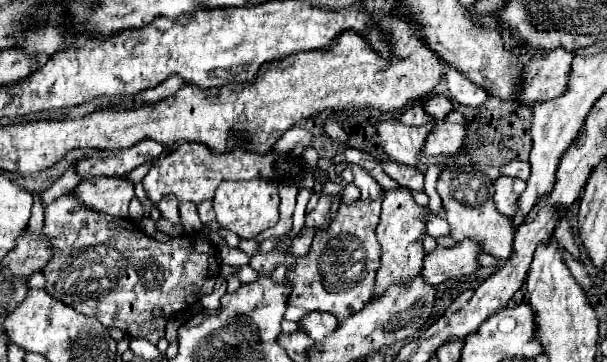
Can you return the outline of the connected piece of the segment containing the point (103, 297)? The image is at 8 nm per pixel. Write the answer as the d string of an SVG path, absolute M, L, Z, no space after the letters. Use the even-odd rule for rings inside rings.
M64 193L52 201L44 215L44 235L48 235L54 247L52 263L48 263L48 267L42 271L46 277L46 291L76 311L96 317L104 327L118 327L130 337L144 337L156 345L158 339L164 337L166 323L172 315L196 305L202 295L212 293L214 289L220 263L216 259L214 245L206 237L194 237L194 243L186 237L162 243L144 235L126 219L102 215L100 211L80 205L80 199L72 197L72 193ZM156 307L162 311L162 317L154 317Z

